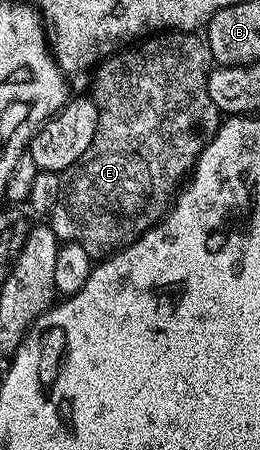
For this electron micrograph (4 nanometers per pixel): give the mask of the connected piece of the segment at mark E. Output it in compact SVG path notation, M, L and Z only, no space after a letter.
M172 34L169 38L155 39L153 42L145 41L132 55L118 57L118 60L109 59L109 63L100 66L100 70L93 73L94 100L92 100L92 104L93 107L98 109L98 129L88 146L88 150L69 173L69 176L71 175L70 180L68 176L68 183L65 185L60 203L55 206L48 217L50 228L57 234L59 241L79 244L84 246L84 250L90 252L91 257L105 258L117 252L120 248L127 248L133 240L140 239L144 233L155 227L165 217L172 207L172 201L175 199L180 185L187 179L188 173L196 163L198 153L204 147L204 141L198 134L195 121L193 119L190 121L190 104L186 100L194 100L198 95L200 97L203 95L206 77L211 67L210 48L201 35L187 34L178 37L178 35Z

